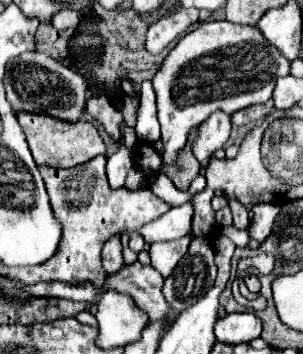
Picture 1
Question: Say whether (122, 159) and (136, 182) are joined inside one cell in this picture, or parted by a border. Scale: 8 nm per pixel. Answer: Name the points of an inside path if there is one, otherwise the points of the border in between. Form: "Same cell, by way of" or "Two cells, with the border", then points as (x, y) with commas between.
Two cells, with the border (124, 188), (128, 171), (135, 164)

